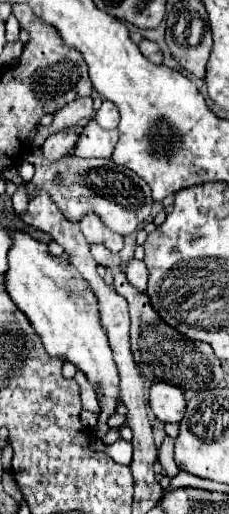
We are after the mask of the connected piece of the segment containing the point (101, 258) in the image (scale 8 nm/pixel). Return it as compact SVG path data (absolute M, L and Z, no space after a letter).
M91 245L90 249L91 255L93 255L93 259L95 259L97 265L103 265L103 267L109 267L109 269L119 267L119 265L117 265L117 261L121 261L119 255L113 255L111 251L107 251L107 249L101 247L101 245Z

